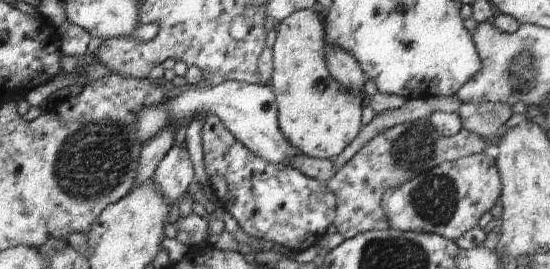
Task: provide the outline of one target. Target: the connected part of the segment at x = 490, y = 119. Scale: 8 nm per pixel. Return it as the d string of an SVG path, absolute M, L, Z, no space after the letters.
M482 102L479 104L462 103L458 115L462 120L462 128L477 133L486 140L487 156L496 156L495 146L490 142L497 138L497 130L512 116L512 106L507 103Z

